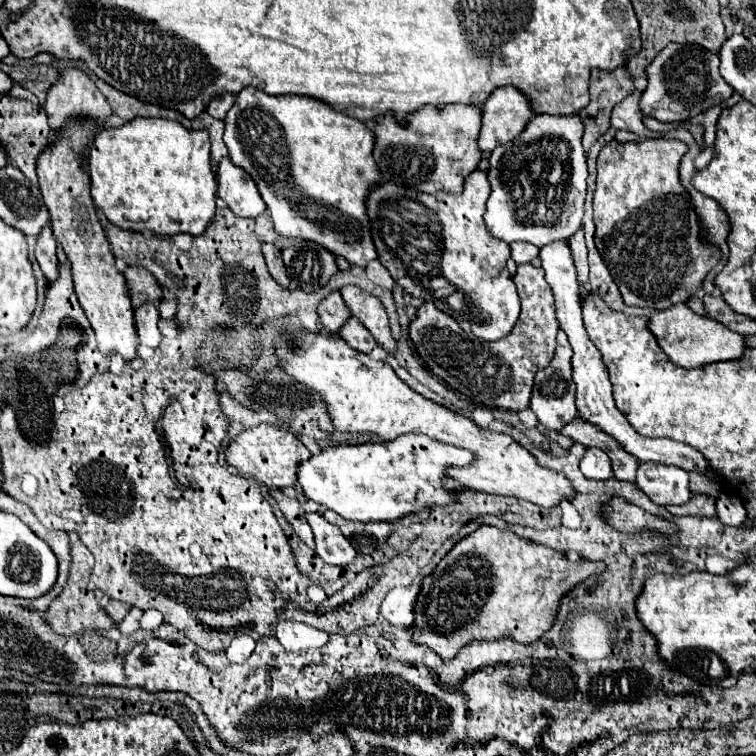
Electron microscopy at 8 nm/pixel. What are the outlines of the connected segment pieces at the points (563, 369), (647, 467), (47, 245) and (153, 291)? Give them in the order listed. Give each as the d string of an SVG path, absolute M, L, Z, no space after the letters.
M562 330L558 332L556 342L558 342L556 352L554 352L554 356L550 360L550 364L554 364L556 368L548 366L548 368L536 372L534 390L532 390L532 398L530 398L530 408L534 410L538 420L550 430L562 430L570 420L576 418L576 404L574 404L576 384L572 380L572 364L570 364L572 346L570 346L570 342L568 342L568 338L566 338L566 334Z
M642 462L638 466L636 484L654 504L668 506L688 502L688 472L676 466Z
M46 226L44 234L40 234L40 238L38 238L36 260L38 260L38 264L40 264L48 282L58 280L60 264L58 264L58 258L56 258L56 240L54 240L54 234L52 234L50 226Z
M130 266L124 270L124 276L130 286L130 296L132 296L132 306L138 308L144 302L160 302L162 296L162 286L158 284L156 278L146 268Z

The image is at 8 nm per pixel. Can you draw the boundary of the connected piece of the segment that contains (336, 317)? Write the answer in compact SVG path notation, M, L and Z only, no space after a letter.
M332 292L328 294L320 306L318 306L318 316L320 322L330 328L330 330L338 330L344 326L344 322L352 316L352 312L348 310L348 306L344 304L344 298L340 292Z

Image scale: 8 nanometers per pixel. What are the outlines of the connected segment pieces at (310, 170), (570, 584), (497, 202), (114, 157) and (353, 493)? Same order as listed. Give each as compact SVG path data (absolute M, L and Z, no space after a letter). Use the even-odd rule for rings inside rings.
M252 86L236 96L224 122L224 142L230 150L230 160L244 168L256 182L272 216L276 234L316 242L330 254L344 256L354 266L366 266L378 258L370 234L370 220L366 216L366 198L370 190L382 182L382 172L372 156L376 136L364 122L336 112L318 98L296 94L270 96Z
M480 526L474 534L460 540L434 568L432 574L422 578L420 594L414 604L414 632L412 642L428 646L444 662L450 662L464 646L472 640L500 640L512 638L520 644L530 644L538 640L546 630L552 628L556 612L560 610L562 598L582 580L592 574L604 572L602 562L578 560L570 562L560 552L528 542L516 534L502 532L492 526Z
M536 114L516 140L492 152L488 170L492 194L484 220L496 238L508 244L530 242L542 248L558 240L568 242L578 232L588 178L582 132L578 114Z
M134 118L120 128L104 128L96 134L88 168L92 178L92 200L104 216L124 230L152 230L154 234L174 236L188 232L200 236L216 210L216 180L210 166L210 138L204 130L188 130L180 122L164 118Z
M402 434L396 440L380 440L358 446L332 446L324 448L318 456L312 456L308 462L300 464L298 484L306 498L328 506L336 514L354 522L394 522L404 516L416 514L418 510L430 510L432 506L446 506L456 502L456 490L446 488L444 480L448 478L448 468L464 468L476 460L476 454L464 448L456 448L438 440L432 440L424 434Z

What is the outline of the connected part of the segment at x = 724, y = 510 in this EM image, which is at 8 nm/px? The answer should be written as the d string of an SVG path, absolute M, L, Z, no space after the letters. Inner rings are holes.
M720 492L716 498L716 516L728 526L742 526L742 522L746 520L746 510L738 496Z

